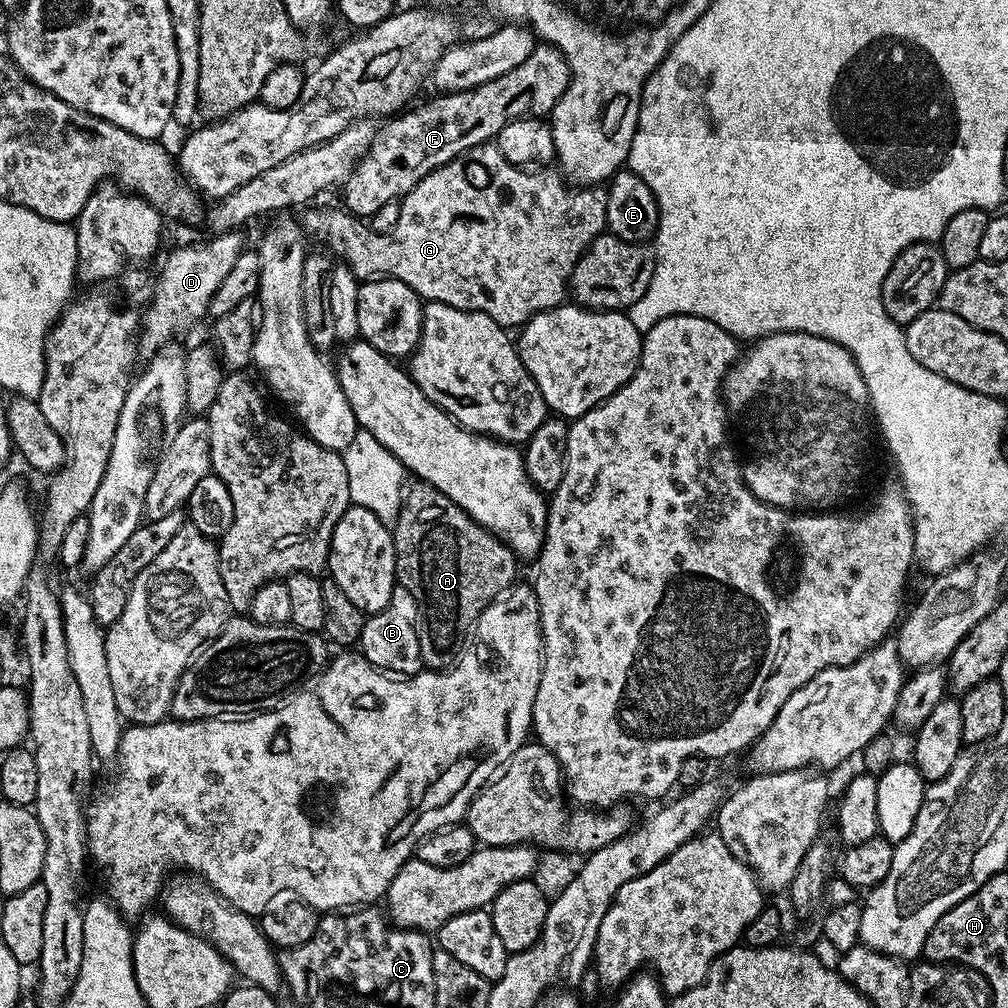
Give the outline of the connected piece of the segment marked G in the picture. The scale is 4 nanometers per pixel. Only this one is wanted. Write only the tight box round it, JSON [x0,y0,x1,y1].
[302,142,608,330]

